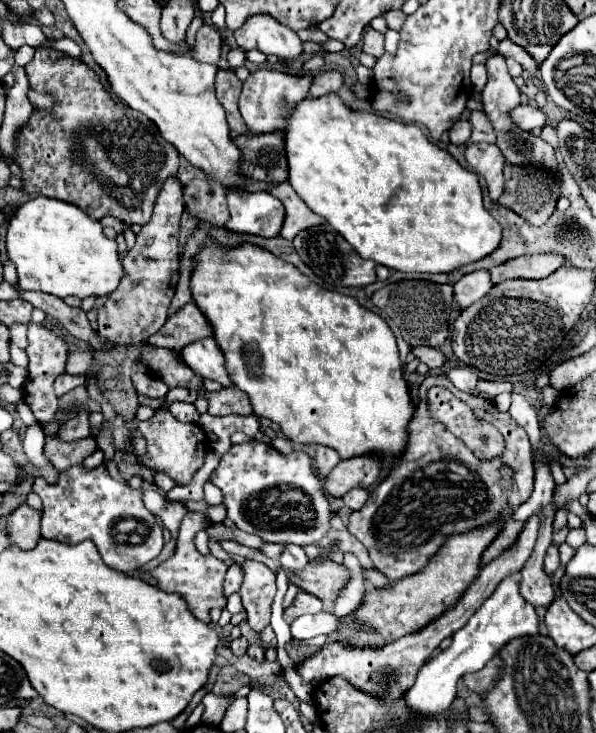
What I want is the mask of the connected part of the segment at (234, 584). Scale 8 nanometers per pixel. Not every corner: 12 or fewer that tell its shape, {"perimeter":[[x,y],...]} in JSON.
{"perimeter":[[233,562],[225,576],[225,596],[241,588],[241,564]]}

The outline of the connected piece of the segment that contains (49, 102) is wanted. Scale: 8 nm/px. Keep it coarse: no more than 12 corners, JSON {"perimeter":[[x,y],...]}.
{"perimeter":[[29,90],[29,102],[35,110],[53,108],[49,92]]}

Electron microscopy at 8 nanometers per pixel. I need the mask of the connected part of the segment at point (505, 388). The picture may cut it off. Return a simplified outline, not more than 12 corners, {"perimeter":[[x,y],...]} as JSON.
{"perimeter":[[479,380],[477,394],[495,397],[511,392],[510,382]]}

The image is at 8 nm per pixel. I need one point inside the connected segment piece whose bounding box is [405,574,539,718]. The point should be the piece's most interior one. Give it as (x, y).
(505, 616)

